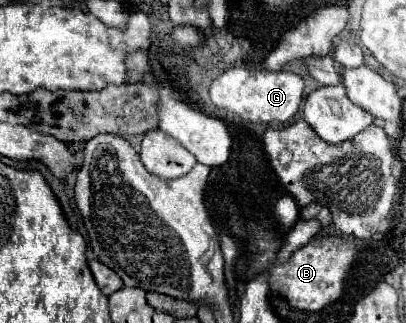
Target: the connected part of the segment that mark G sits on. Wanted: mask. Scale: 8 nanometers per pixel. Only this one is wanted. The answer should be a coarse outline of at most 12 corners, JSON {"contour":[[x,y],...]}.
{"contour":[[231,67],[211,101],[245,121],[287,123],[303,99],[291,71]]}

